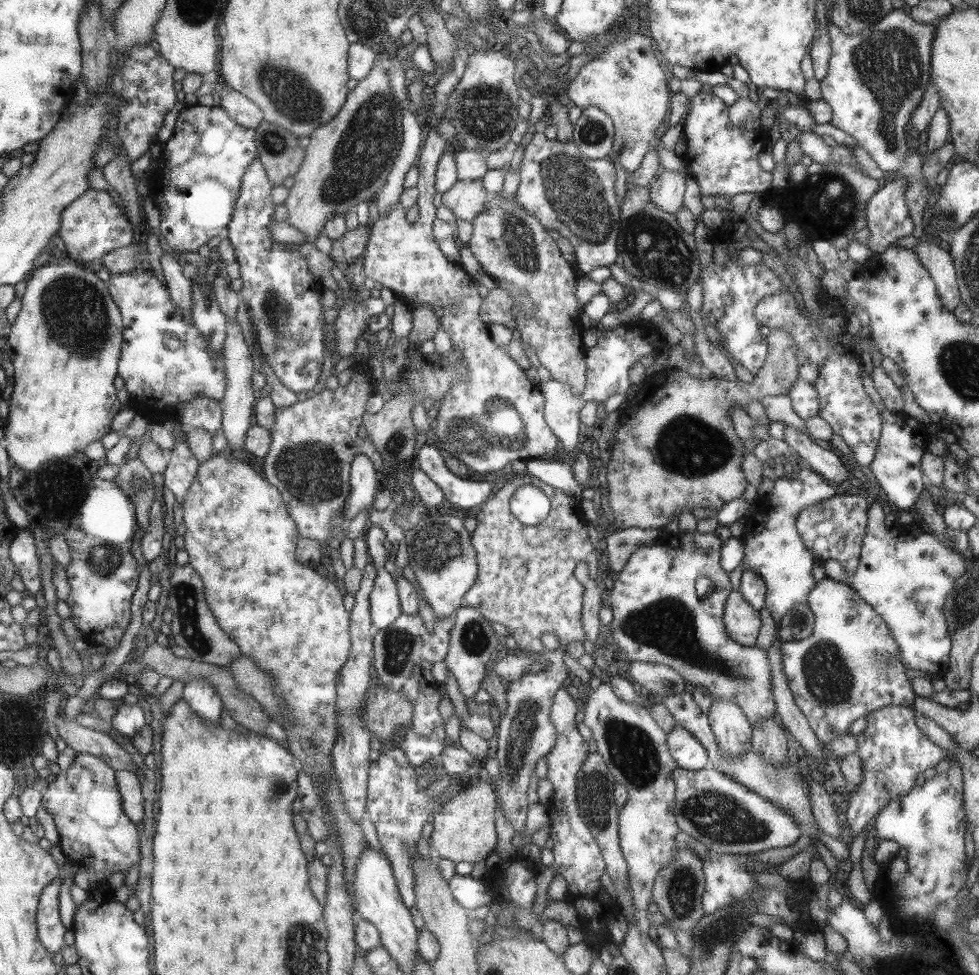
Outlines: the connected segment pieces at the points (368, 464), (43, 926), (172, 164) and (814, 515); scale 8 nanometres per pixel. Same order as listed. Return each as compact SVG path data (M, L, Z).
M366 455L354 456L350 475L352 491L343 513L343 518L348 521L352 521L358 512L372 509L378 484L382 481L379 472L374 468L374 461Z
M56 880L46 887L38 915L40 924L40 936L53 954L58 954L66 944L69 928L64 926L60 916L60 894L62 894L62 883Z
M197 103L187 106L178 115L173 135L162 143L162 156L152 176L150 192L160 210L160 239L166 248L177 252L197 252L214 237L227 238L237 200L241 196L242 175L246 167L258 157L254 131L238 124L221 105Z
M844 493L836 494L828 500L822 500L809 506L797 516L797 529L805 544L814 552L814 556L824 562L832 558L844 566L846 572L854 572L860 566L861 547L868 534L868 510L870 500L867 496Z

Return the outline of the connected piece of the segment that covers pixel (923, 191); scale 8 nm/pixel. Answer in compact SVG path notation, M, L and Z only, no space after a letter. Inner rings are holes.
M894 9L886 14L880 22L872 24L870 29L850 37L842 33L836 24L828 20L830 46L832 47L828 71L822 79L822 98L832 108L831 123L840 130L854 137L856 146L865 148L876 164L886 173L897 174L910 180L909 190L906 191L906 206L918 225L924 212L931 207L937 198L937 191L928 189L922 176L922 160L916 148L910 148L906 142L906 126L913 118L913 113L925 98L926 87L929 86L932 75L932 44L937 30L936 24L914 21L903 9Z

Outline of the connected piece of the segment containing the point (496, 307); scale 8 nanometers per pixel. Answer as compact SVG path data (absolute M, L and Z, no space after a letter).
M496 287L486 296L485 304L481 308L482 320L487 324L504 324L510 329L516 327L512 308L515 302L509 292L502 287Z

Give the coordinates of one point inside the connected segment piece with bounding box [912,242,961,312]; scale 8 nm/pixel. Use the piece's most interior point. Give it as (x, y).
(939, 262)

